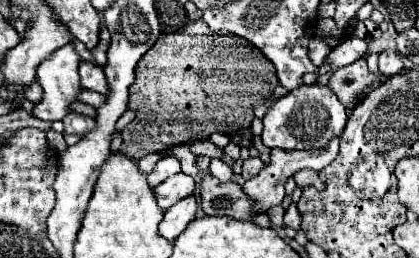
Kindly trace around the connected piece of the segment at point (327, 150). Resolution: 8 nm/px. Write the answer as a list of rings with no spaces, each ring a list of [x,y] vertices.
[[[340,135],[330,139],[330,143],[324,147],[324,149],[318,149],[318,151],[282,151],[282,149],[272,149],[272,163],[266,165],[260,175],[256,175],[254,179],[248,179],[242,189],[246,193],[246,197],[254,203],[254,211],[258,213],[266,213],[270,207],[274,205],[280,205],[282,199],[284,199],[284,183],[288,177],[292,177],[296,171],[300,169],[314,169],[314,171],[320,171],[322,167],[326,167],[328,163],[332,163],[338,155],[338,147],[340,147]]]

